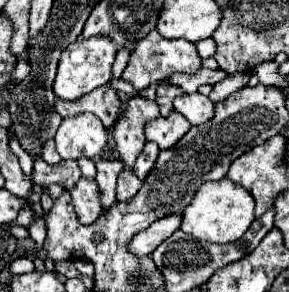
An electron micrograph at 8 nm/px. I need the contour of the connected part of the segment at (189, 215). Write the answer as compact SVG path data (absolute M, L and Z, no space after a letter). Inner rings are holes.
M229 179L203 183L203 187L199 187L199 191L195 193L195 197L191 199L191 203L187 205L187 209L183 211L181 229L187 235L191 235L193 239L199 239L199 241L207 241L207 243L231 243L231 241L241 239L241 235L253 223L253 219L255 219L253 207L255 207L255 201L247 193L247 189L231 183Z

